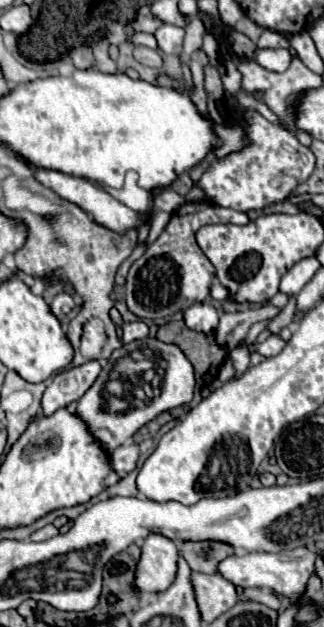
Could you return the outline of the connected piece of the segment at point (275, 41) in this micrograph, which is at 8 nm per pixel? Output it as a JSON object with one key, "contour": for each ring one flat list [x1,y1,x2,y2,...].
{"contour":[[264,31,264,35,258,39,258,47,290,47,290,41,286,35,278,31]]}

